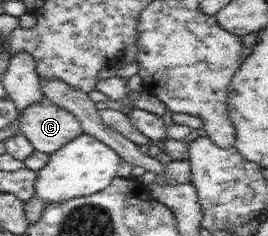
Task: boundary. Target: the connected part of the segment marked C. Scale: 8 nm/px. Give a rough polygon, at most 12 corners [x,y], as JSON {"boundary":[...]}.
{"boundary":[[48,99],[18,124],[48,155],[82,133],[79,119]]}

